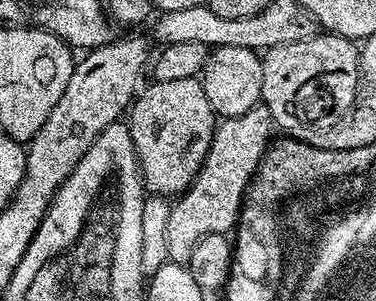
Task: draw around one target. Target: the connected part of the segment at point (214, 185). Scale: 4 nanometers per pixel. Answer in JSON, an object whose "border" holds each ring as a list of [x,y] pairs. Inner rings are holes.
{"border":[[[263,104],[251,108],[251,112],[243,112],[243,116],[218,121],[217,128],[213,131],[211,148],[196,180],[172,203],[169,211],[167,252],[170,262],[187,264],[191,260],[191,252],[195,252],[195,246],[199,244],[199,240],[203,240],[203,236],[228,235],[236,227],[245,195],[257,172],[257,165],[270,145],[269,133],[272,130],[275,130],[273,117]]]}

